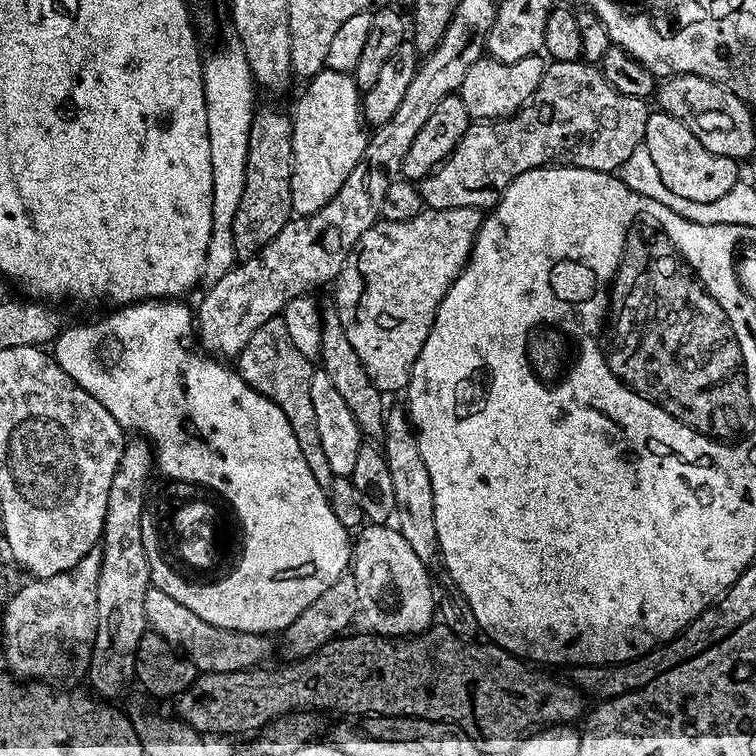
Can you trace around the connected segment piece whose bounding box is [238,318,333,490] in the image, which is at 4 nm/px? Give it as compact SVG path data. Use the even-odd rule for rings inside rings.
M284 319L262 322L262 326L258 326L254 334L250 334L250 342L246 342L246 346L240 351L238 363L241 378L260 396L270 398L270 402L274 402L274 406L278 406L278 410L286 414L286 422L290 422L290 430L294 430L294 438L298 438L298 447L302 449L302 458L306 458L306 466L310 466L310 474L314 474L318 486L327 490L332 485L333 474L330 462L322 451L314 402L310 398L314 364L294 346Z

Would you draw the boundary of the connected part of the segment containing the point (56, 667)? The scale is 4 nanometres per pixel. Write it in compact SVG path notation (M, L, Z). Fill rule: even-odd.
M99 547L91 548L88 556L82 558L82 562L78 562L78 566L74 566L69 572L63 572L57 576L51 576L45 580L39 578L29 579L29 584L24 584L20 589L13 591L9 595L7 604L3 605L4 612L4 660L7 671L15 674L20 678L27 678L32 682L57 682L56 680L72 680L75 676L83 677L88 670L88 663L92 657L92 647L94 646L94 638L96 637L96 623L98 622L98 574L102 570L103 551Z

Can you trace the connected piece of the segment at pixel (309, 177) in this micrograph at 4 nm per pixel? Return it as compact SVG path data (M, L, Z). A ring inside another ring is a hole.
M325 67L324 71L307 81L308 89L300 96L296 104L296 112L292 116L292 211L297 216L314 214L338 190L342 190L342 182L358 166L362 154L368 145L369 133L364 132L366 121L362 115L362 93L356 87L356 81L347 72L335 72Z

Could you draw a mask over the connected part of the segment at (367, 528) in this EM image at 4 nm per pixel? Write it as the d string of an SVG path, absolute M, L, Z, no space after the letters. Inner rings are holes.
M368 522L355 533L350 574L358 586L360 612L368 619L373 633L403 639L420 635L433 627L438 598L433 575L430 576L427 568L427 563L418 558L394 526ZM387 584L396 592L396 604L388 604L384 597Z

